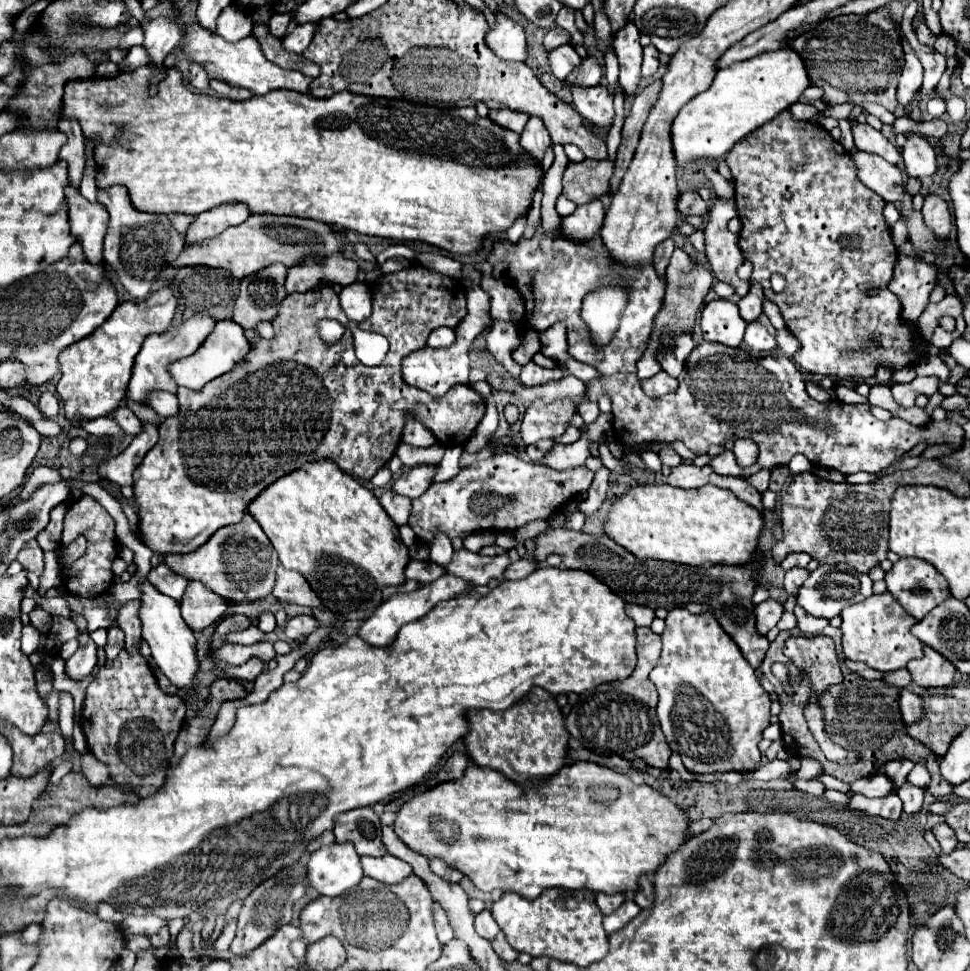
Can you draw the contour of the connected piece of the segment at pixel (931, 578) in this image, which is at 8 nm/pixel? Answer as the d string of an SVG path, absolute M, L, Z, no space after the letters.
M899 559L891 571L885 573L887 591L907 609L915 619L923 619L935 603L949 597L947 581L935 567L921 559Z

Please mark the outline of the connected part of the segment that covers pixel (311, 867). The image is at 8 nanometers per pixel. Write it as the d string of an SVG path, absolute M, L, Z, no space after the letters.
M333 843L311 853L307 863L307 877L311 887L317 889L319 895L343 895L363 879L363 869L355 847L351 847L351 843Z

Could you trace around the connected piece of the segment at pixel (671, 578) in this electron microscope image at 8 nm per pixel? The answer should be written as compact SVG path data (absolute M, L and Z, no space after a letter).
M547 529L535 541L537 541L537 553L535 553L537 563L543 563L549 553L559 553L565 567L591 573L601 583L605 583L615 595L619 595L625 603L643 605L651 609L663 607L667 611L677 607L685 607L691 613L713 611L721 627L739 645L749 665L751 667L761 665L769 647L769 639L755 631L755 617L753 617L753 603L751 603L751 595L755 591L753 565L749 567L715 565L711 569L697 569L689 565L685 567L685 565L655 561L655 559L643 561L631 555L625 547L619 547L619 543L611 541L607 535L595 537L573 529Z

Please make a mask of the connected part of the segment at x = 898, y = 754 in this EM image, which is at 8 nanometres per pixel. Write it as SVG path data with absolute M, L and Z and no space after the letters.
M845 667L843 683L839 683L839 687L831 687L831 695L823 695L823 717L827 723L827 735L831 735L833 743L837 743L839 747L855 751L859 755L853 765L839 765L837 779L853 783L859 777L871 775L891 759L911 759L913 763L923 763L929 769L929 793L933 797L945 797L951 793L953 787L939 773L939 759L935 757L935 753L929 747L923 747L923 743L919 743L917 739L911 739L911 735L907 735L907 727L899 715L899 691L901 687L889 685L885 681L867 681Z

